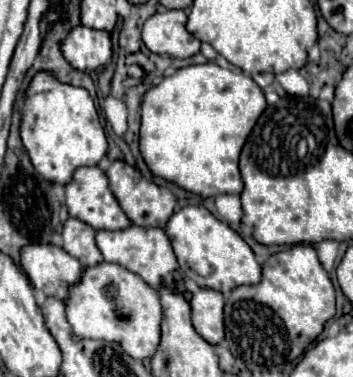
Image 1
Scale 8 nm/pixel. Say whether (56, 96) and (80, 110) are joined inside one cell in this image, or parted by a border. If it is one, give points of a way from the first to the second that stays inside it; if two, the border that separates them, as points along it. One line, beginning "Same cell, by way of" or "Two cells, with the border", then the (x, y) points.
Same cell, by way of (57, 93), (63, 87)

